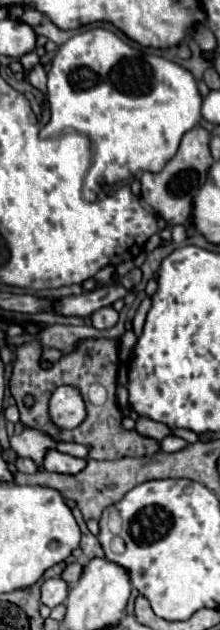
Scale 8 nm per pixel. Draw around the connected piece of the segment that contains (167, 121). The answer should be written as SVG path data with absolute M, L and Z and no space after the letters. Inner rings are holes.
M93 28L67 40L55 54L47 72L47 98L51 118L41 130L41 138L59 136L65 130L79 130L93 140L93 162L87 170L83 194L89 202L97 198L99 188L133 178L141 172L159 172L177 152L185 132L201 122L201 94L195 76L163 56L145 54L131 48L119 36L105 28Z

